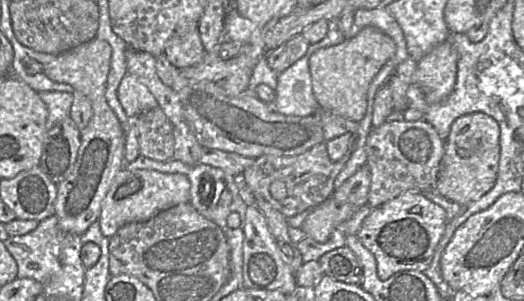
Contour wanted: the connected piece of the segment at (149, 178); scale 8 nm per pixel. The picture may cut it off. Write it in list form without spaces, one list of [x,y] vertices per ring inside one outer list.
[[[122,169],[115,176],[102,201],[97,222],[101,233],[111,238],[120,227],[127,223],[149,220],[163,210],[189,201],[190,181],[184,174]]]

